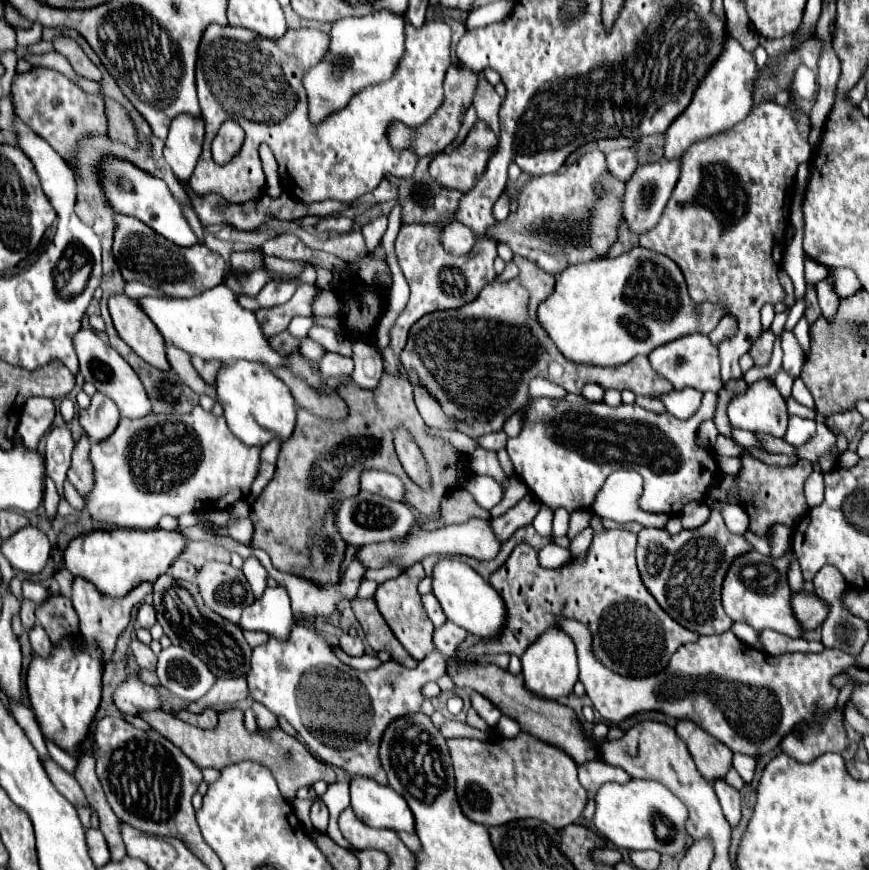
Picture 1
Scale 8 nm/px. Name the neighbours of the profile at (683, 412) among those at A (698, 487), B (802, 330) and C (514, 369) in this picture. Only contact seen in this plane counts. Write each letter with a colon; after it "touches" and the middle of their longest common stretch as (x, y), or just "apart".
A: touches (688, 416)
B: apart
C: touches (664, 393)

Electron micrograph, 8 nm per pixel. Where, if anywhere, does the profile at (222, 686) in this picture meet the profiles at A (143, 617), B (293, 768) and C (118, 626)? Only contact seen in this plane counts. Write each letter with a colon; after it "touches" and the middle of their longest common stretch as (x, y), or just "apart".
A: apart
B: touches (233, 705)
C: apart

